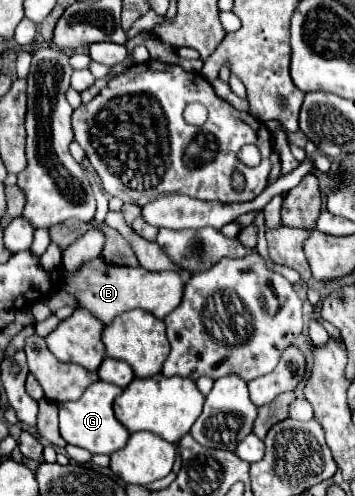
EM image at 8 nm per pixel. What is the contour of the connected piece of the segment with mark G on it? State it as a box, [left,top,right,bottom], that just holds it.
[58,381,130,455]

